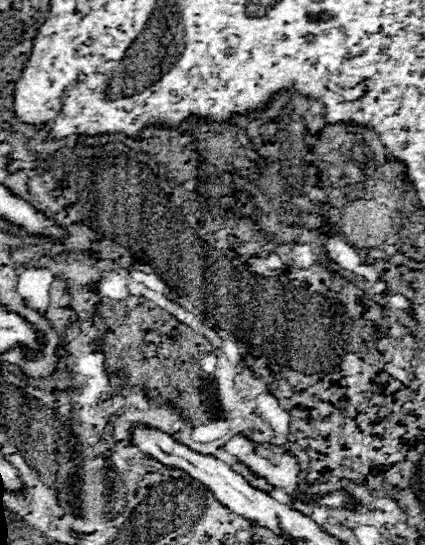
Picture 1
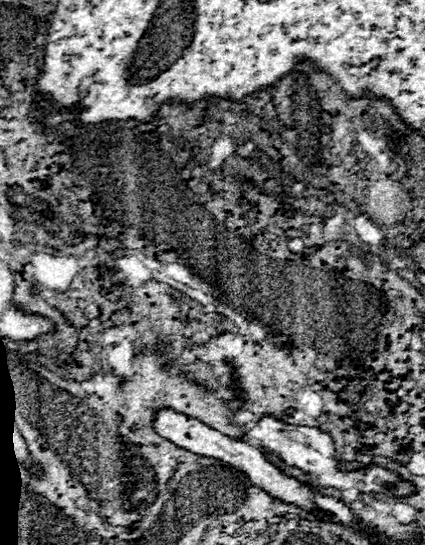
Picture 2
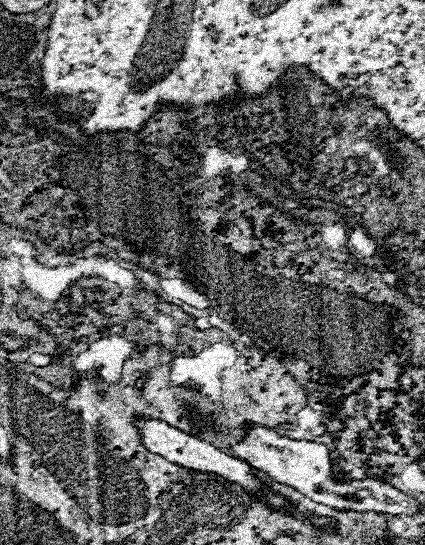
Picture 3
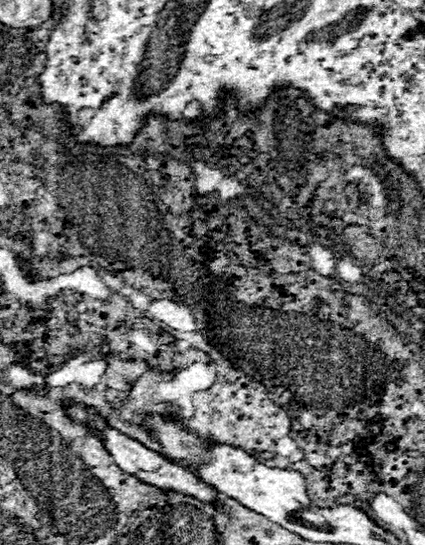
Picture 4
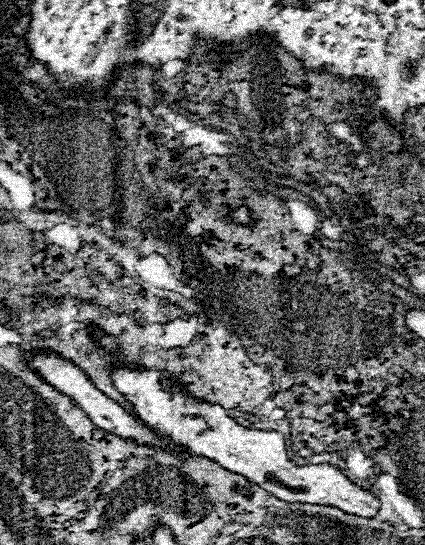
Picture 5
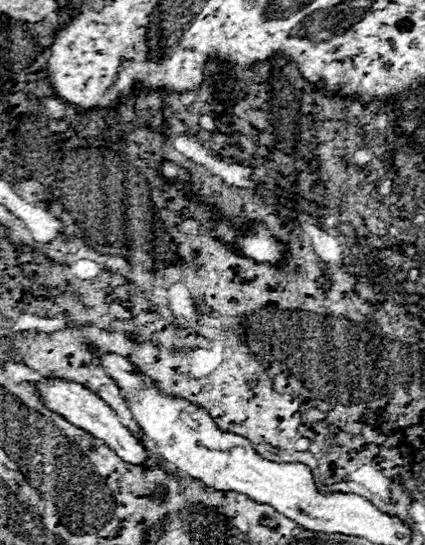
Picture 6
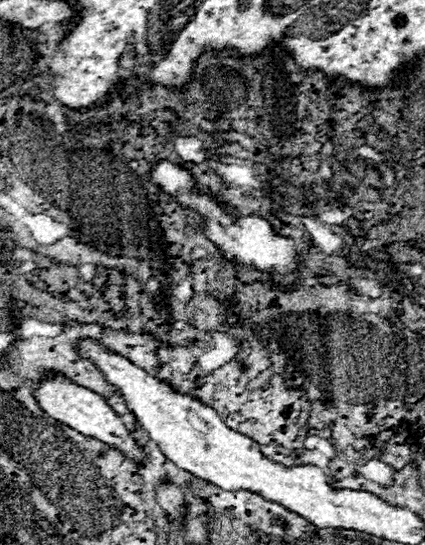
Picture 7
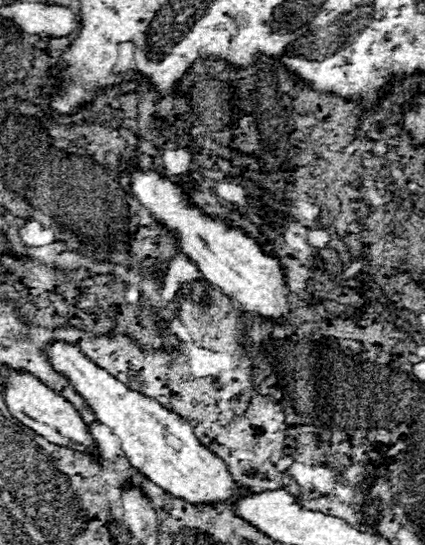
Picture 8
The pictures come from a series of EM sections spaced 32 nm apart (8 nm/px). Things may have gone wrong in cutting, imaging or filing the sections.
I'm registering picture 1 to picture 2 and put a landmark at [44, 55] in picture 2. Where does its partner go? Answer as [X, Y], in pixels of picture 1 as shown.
[31, 60]

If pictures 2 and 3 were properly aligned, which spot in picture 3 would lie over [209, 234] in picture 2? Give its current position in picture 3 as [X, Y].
[203, 249]

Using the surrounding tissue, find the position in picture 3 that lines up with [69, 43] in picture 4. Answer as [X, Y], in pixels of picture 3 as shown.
[73, 26]

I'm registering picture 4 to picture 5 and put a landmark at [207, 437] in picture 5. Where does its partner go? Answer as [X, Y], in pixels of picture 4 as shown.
[228, 478]

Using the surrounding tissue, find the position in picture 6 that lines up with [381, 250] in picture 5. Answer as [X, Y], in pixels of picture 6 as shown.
[403, 279]

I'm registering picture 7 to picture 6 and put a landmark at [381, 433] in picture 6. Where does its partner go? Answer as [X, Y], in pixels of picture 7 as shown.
[390, 430]

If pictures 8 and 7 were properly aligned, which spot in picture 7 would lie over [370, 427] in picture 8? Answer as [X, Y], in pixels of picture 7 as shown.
[397, 400]

